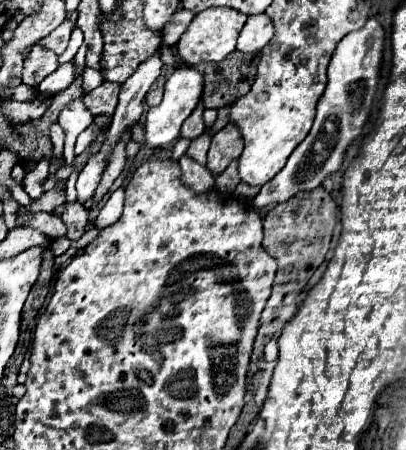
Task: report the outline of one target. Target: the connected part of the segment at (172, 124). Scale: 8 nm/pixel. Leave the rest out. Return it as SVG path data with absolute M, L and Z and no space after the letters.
M194 66L192 68L178 68L178 70L174 70L174 74L168 78L168 82L164 86L162 102L158 106L150 108L148 114L146 114L144 130L146 130L146 142L150 142L150 146L160 148L160 146L166 146L166 144L174 142L180 136L182 122L192 114L192 110L200 102L202 86L204 86L202 84L202 74Z

